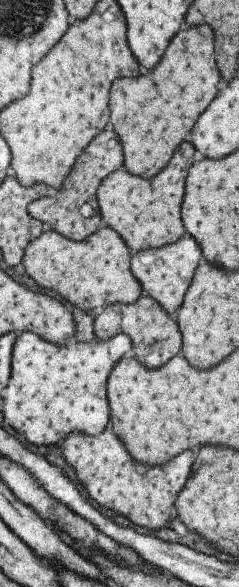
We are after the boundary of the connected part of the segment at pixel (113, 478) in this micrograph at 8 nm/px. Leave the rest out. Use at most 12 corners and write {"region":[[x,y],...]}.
{"region":[[110,430],[62,458],[96,504],[162,528],[194,460],[136,464]]}

